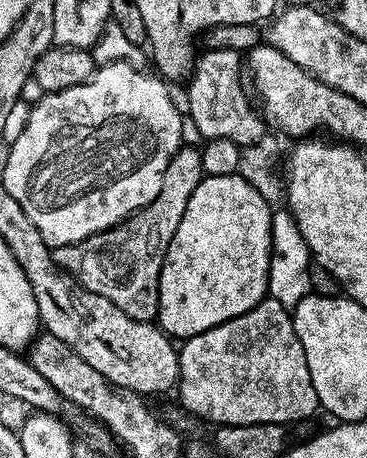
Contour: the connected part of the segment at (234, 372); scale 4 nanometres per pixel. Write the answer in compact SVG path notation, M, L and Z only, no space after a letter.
M271 297L261 300L255 309L239 317L231 317L195 337L184 340L179 347L181 361L180 406L194 420L206 419L212 425L234 427L256 423L301 423L319 411L315 385L311 385L311 369L307 369L307 353L293 328L290 308Z

